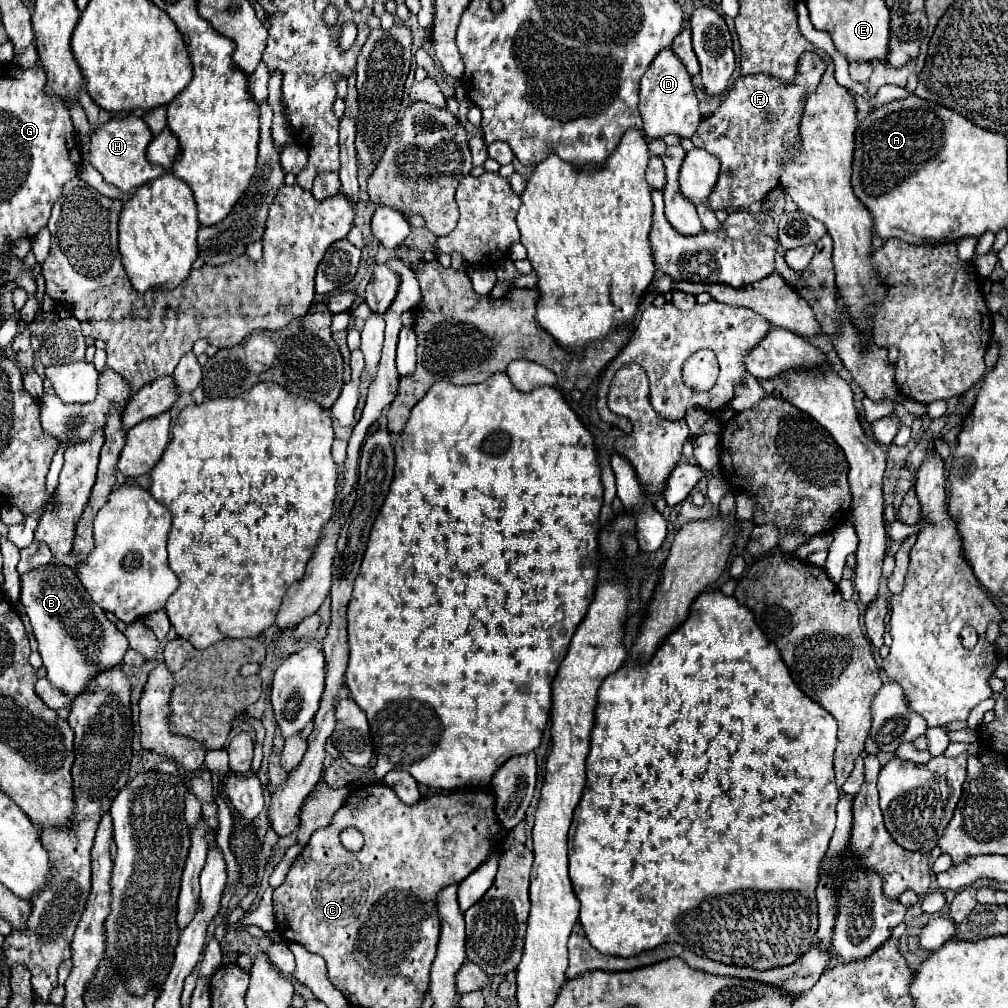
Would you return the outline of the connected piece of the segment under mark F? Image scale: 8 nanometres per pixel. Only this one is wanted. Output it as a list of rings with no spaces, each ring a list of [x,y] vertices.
[[[806,52],[798,62],[794,84],[780,84],[766,74],[742,76],[734,82],[716,112],[700,122],[692,142],[720,162],[718,182],[708,196],[712,210],[746,210],[750,204],[762,202],[778,186],[778,170],[786,160],[784,156],[788,156],[786,148],[796,144],[798,138],[804,94],[816,88],[824,66],[818,54]]]

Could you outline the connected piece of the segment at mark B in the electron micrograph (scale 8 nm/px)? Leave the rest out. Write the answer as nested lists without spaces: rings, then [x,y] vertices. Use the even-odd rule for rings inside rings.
[[[50,564],[34,574],[26,574],[26,578],[22,578],[20,602],[24,604],[34,628],[46,678],[66,696],[68,702],[74,702],[74,698],[84,694],[88,682],[92,682],[100,672],[122,664],[128,650],[126,636],[106,618],[106,612],[92,602],[90,594],[86,594],[86,588],[72,570]]]

